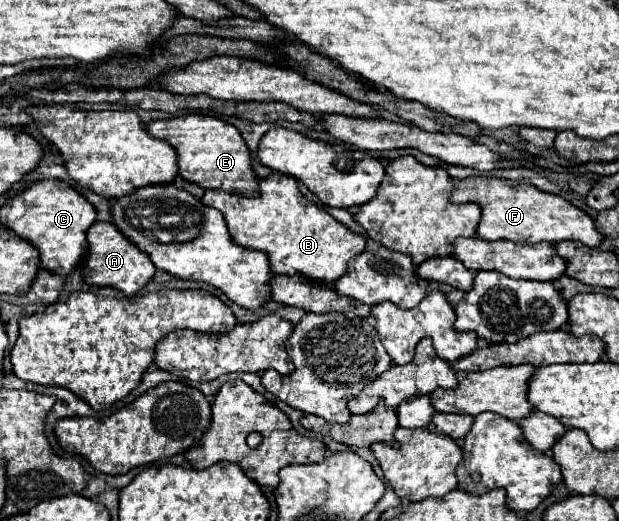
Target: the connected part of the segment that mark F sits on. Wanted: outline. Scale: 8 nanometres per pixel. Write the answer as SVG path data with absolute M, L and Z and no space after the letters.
M469 177L463 181L455 181L451 201L481 205L483 215L477 227L477 237L487 241L509 239L521 245L533 245L537 241L561 243L571 239L581 241L587 247L599 247L603 241L603 235L593 227L593 219L583 209L571 205L559 195L541 191L531 183L511 183L497 177Z

